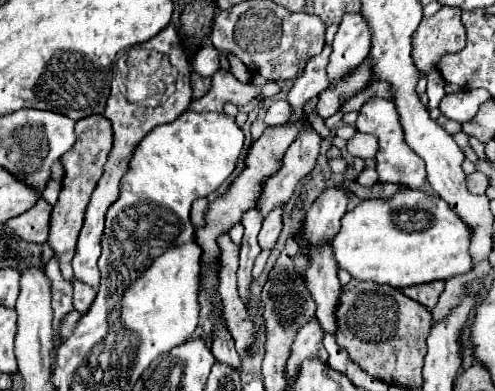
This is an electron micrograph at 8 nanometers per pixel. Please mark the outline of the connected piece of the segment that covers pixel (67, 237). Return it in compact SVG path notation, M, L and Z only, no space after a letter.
M90 115L90 117L76 121L76 135L78 135L78 139L76 139L74 147L62 157L62 165L66 169L66 175L62 181L64 187L60 191L58 203L52 207L50 237L48 237L48 243L52 245L54 253L60 259L60 271L66 279L74 277L70 261L74 257L78 233L80 233L82 223L84 223L84 211L86 211L90 195L92 195L92 191L94 191L102 171L104 171L104 163L106 163L110 147L112 147L112 123L104 115Z

